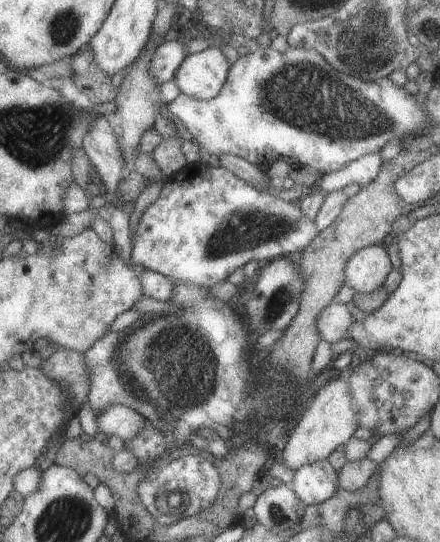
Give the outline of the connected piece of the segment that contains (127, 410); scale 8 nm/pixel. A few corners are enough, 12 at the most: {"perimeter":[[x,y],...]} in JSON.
{"perimeter":[[111,404],[99,431],[127,441],[148,419],[127,404]]}

